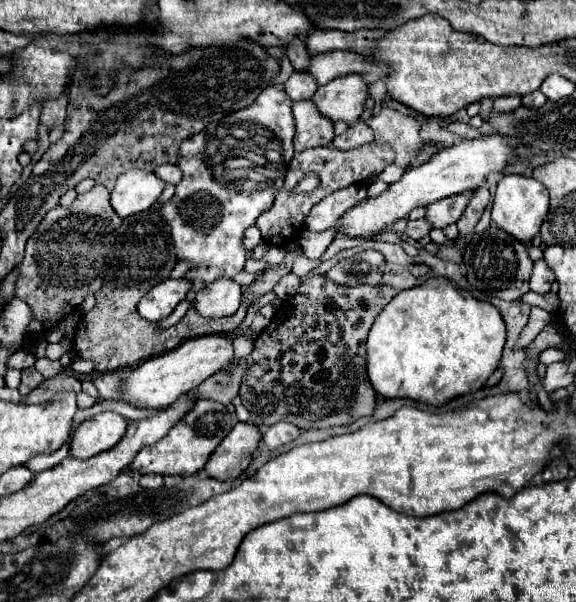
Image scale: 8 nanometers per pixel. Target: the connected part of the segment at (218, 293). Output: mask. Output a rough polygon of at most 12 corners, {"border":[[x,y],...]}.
{"border":[[215,280],[197,292],[193,308],[223,318],[241,306],[241,286]]}

